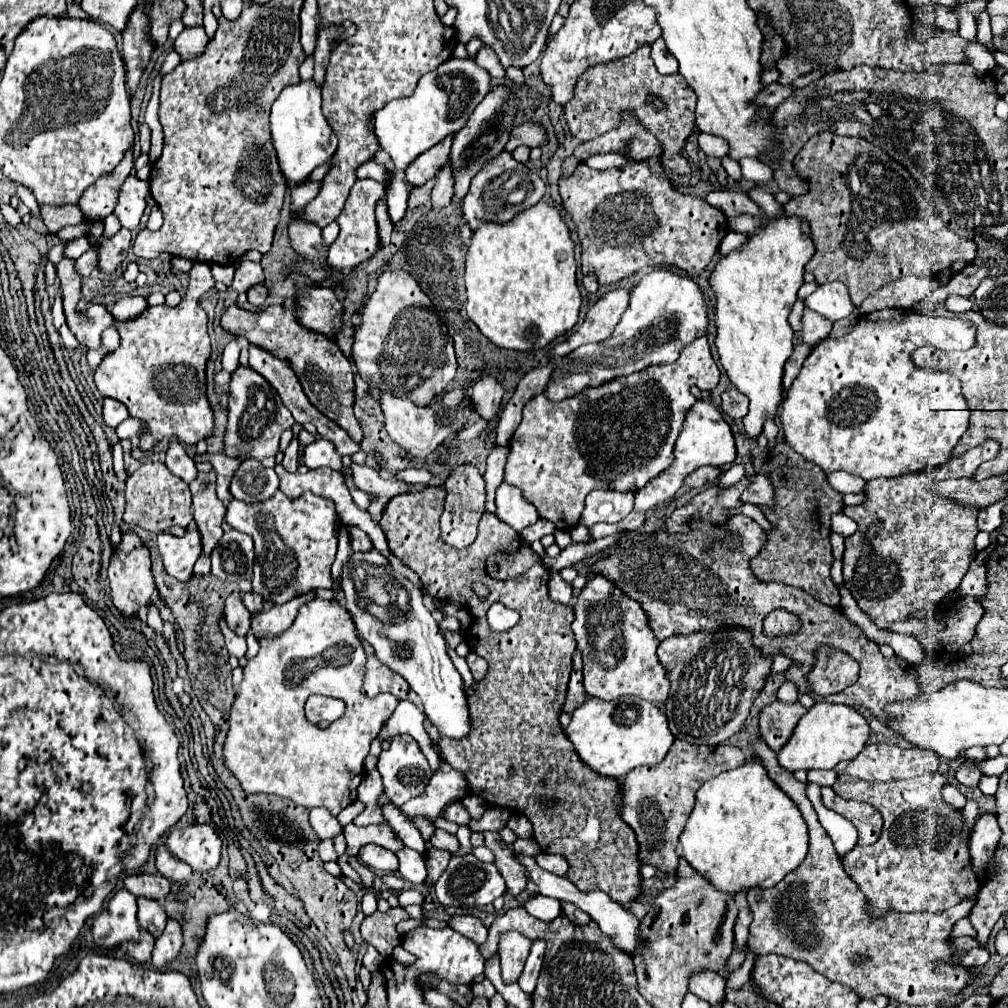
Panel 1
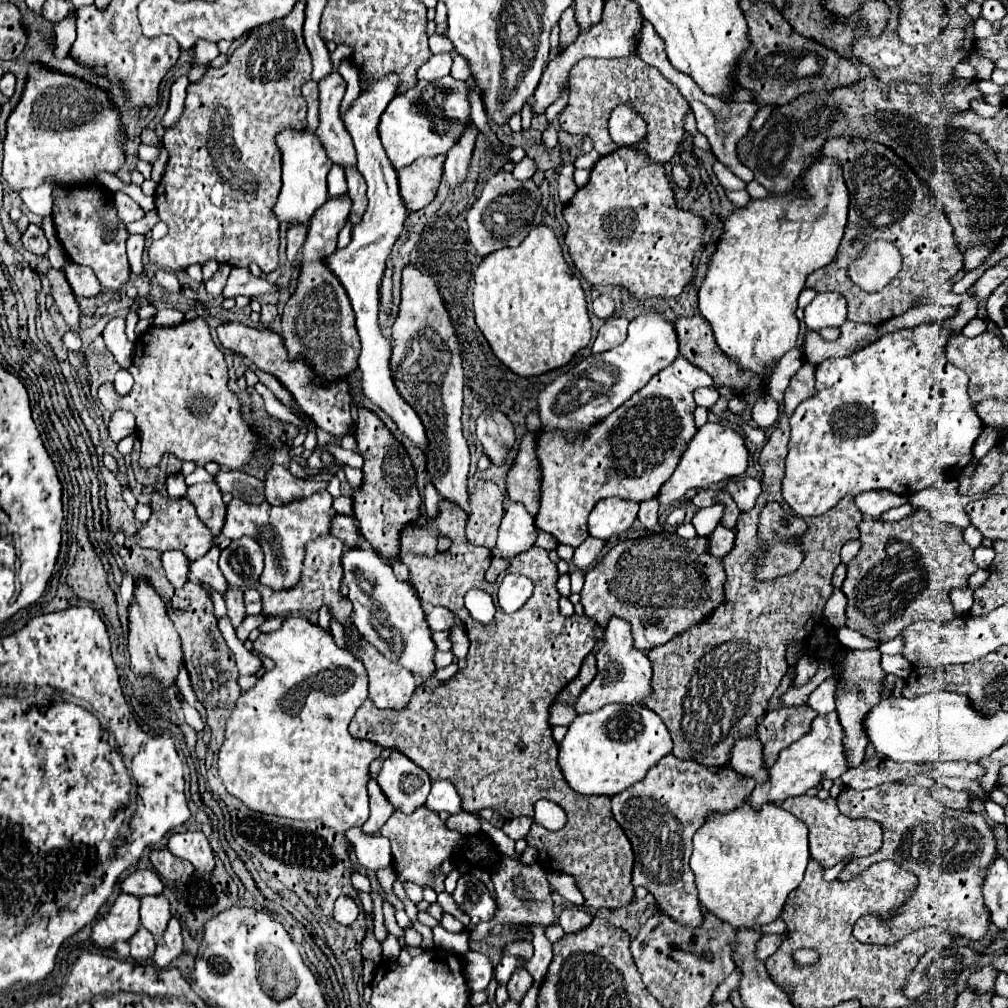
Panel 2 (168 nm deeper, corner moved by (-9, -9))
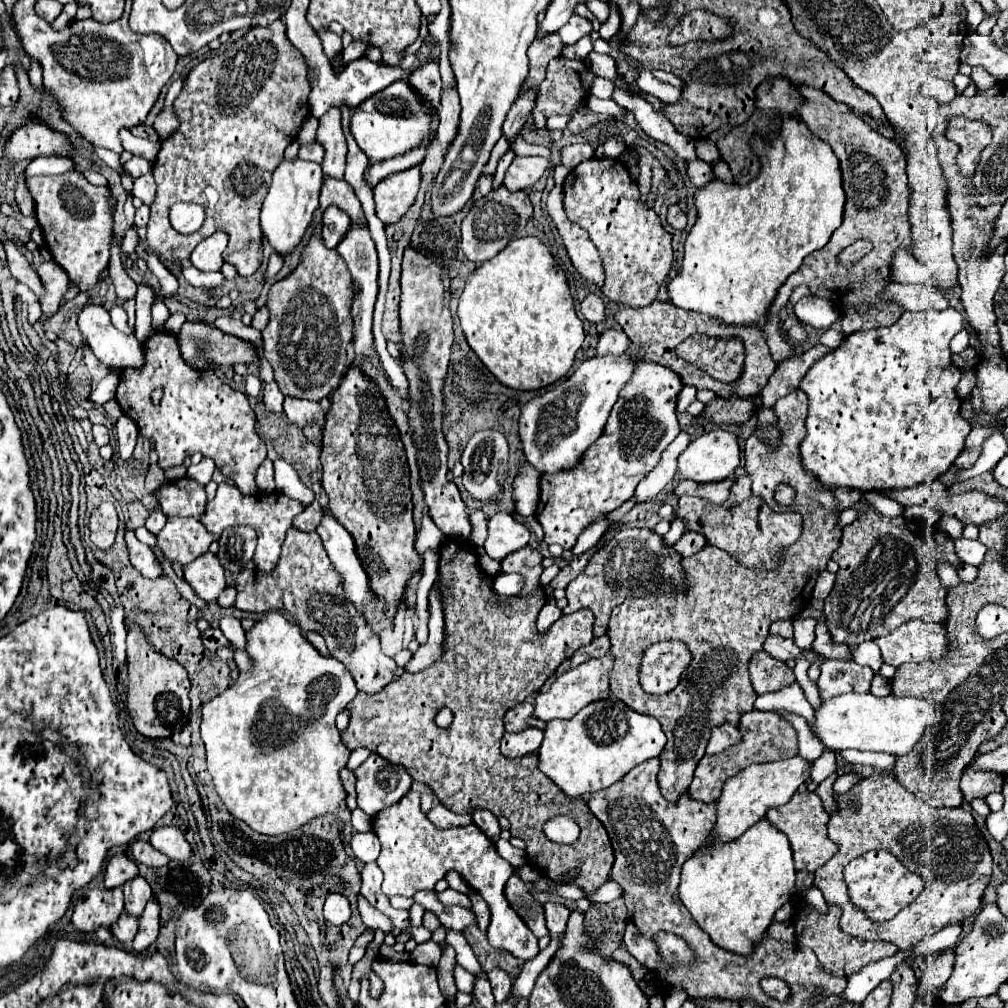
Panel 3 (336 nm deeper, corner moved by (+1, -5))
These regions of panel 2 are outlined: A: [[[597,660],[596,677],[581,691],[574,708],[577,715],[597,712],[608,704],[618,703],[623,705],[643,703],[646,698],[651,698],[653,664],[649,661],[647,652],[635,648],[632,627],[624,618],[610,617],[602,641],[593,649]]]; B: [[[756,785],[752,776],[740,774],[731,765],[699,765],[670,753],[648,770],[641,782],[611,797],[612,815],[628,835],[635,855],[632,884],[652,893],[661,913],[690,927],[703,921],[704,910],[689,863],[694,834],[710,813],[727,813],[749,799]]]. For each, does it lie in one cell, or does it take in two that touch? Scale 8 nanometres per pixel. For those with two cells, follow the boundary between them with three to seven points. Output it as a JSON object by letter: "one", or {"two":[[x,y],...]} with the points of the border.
{"A":"one","B":"one"}

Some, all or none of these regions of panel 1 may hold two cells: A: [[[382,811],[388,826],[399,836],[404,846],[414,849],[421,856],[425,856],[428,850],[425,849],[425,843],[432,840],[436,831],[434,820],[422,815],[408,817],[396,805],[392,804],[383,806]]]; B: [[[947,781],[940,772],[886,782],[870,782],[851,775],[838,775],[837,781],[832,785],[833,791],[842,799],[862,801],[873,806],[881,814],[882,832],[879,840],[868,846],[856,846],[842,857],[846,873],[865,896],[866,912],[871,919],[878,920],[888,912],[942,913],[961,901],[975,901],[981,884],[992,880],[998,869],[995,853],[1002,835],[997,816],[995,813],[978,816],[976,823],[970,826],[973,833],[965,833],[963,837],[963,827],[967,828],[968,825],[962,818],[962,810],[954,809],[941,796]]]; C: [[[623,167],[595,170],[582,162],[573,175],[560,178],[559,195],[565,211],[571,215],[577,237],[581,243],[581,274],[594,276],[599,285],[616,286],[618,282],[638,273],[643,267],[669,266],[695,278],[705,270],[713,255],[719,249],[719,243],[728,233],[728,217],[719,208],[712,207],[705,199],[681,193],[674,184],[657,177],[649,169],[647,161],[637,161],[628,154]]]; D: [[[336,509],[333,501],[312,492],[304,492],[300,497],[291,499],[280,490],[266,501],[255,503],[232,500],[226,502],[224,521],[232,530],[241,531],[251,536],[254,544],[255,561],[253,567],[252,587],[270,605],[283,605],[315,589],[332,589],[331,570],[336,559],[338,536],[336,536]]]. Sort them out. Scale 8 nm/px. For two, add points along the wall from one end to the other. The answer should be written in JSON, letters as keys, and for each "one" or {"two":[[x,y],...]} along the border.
{"A":{"two":[[408,817],[408,820],[418,831],[424,843]]},"B":{"two":[[968,834],[971,868],[980,884]]},"C":"one","D":"one"}

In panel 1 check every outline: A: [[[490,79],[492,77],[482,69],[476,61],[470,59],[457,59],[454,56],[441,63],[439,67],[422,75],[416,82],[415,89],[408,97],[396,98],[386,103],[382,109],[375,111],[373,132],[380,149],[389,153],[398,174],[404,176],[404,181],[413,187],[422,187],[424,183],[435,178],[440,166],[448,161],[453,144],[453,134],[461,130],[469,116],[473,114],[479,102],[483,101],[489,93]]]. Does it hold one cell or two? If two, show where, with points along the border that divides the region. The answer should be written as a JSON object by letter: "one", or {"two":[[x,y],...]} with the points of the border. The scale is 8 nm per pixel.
{"A":{"two":[[451,136],[448,135],[427,151],[421,152],[404,169],[403,174]]}}

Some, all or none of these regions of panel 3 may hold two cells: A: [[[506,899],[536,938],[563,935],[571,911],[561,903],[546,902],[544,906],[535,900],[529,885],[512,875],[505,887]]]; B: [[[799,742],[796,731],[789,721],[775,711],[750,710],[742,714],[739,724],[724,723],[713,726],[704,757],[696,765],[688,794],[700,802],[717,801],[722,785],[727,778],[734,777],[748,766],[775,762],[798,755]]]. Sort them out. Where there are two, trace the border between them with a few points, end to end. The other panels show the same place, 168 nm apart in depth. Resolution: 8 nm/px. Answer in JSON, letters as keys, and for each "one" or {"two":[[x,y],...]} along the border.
{"A":{"two":[[543,906],[544,923],[549,934]]},"B":{"two":[[737,725],[740,737],[735,744],[720,752],[713,754],[705,753]]}}

